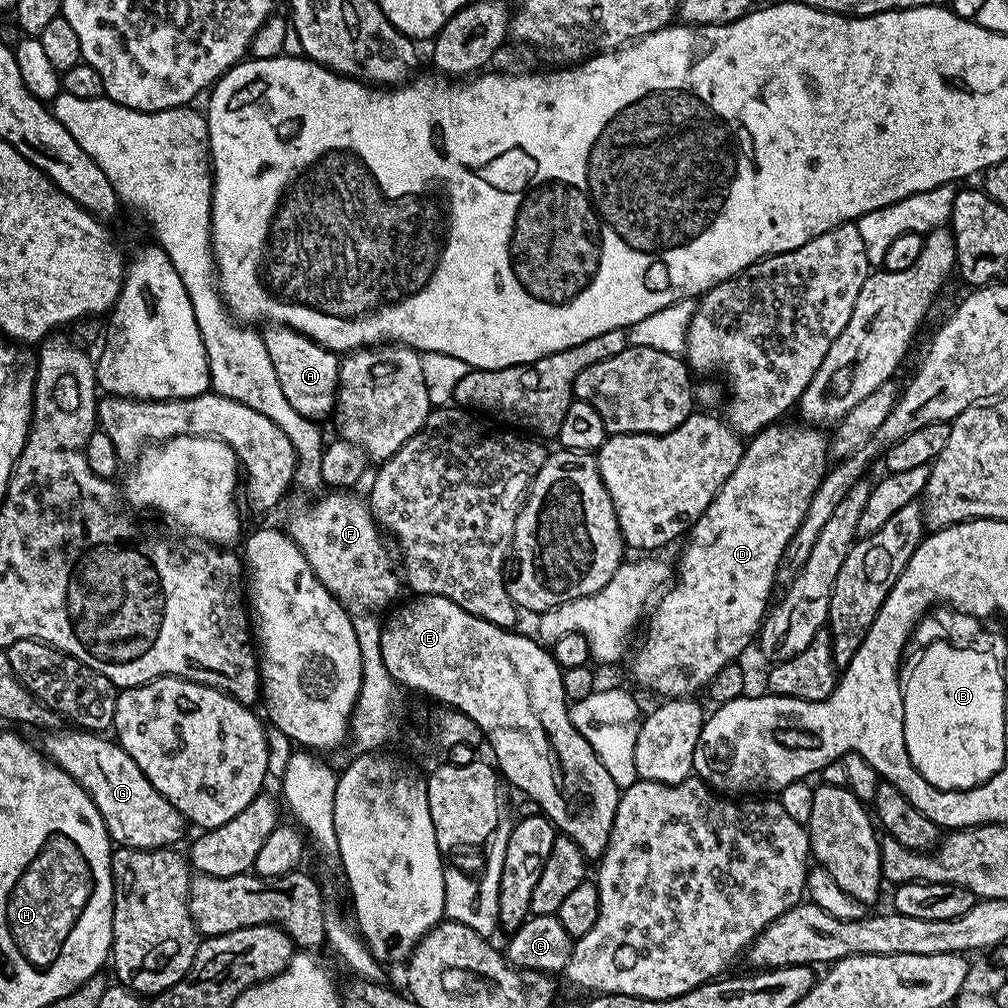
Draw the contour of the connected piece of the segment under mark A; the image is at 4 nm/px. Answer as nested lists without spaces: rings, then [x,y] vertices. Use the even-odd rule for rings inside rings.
[[[268,326],[262,335],[266,354],[270,354],[270,362],[274,362],[274,374],[278,374],[278,386],[282,386],[282,394],[286,394],[286,402],[307,420],[324,422],[327,416],[329,419],[336,407],[336,392],[340,387],[341,357],[293,328]]]

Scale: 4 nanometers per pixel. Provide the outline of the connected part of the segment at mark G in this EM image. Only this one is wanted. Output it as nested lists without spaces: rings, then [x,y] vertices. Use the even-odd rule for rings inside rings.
[[[83,730],[60,731],[45,735],[48,737],[42,743],[42,751],[53,764],[66,770],[66,774],[86,790],[86,794],[90,794],[94,806],[98,806],[98,814],[102,814],[102,822],[113,845],[121,848],[171,848],[179,845],[186,829],[183,814],[154,790],[150,778],[138,770],[138,762],[134,762],[115,739]]]

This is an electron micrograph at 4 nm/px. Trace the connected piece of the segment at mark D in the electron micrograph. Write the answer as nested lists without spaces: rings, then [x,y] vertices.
[[[799,422],[800,424],[784,423],[770,424],[747,441],[738,466],[734,466],[734,474],[730,474],[730,478],[726,478],[726,482],[720,488],[719,494],[713,498],[710,506],[699,516],[696,523],[692,525],[687,533],[686,539],[683,541],[683,544],[685,544],[684,553],[680,556],[680,568],[678,564],[674,572],[674,583],[667,589],[669,592],[660,601],[658,601],[659,599],[655,601],[655,604],[657,603],[656,609],[654,609],[654,604],[654,607],[651,609],[651,612],[653,611],[652,617],[650,617],[651,612],[647,617],[646,628],[648,624],[648,633],[645,634],[644,641],[637,648],[635,645],[634,651],[630,656],[630,661],[632,660],[632,676],[642,687],[649,688],[652,692],[657,692],[660,698],[692,698],[697,695],[696,691],[699,688],[700,691],[707,689],[715,675],[723,667],[740,658],[738,656],[743,654],[744,647],[751,640],[753,643],[754,637],[760,631],[760,625],[764,623],[764,617],[770,607],[770,601],[773,599],[772,588],[775,589],[777,587],[776,571],[782,562],[782,554],[786,550],[786,546],[790,546],[790,538],[794,538],[798,526],[802,526],[802,518],[806,518],[806,510],[810,510],[810,498],[814,498],[818,486],[824,481],[825,472],[830,468],[830,440],[827,435],[824,437],[820,433],[823,431],[819,427],[807,422]]]

